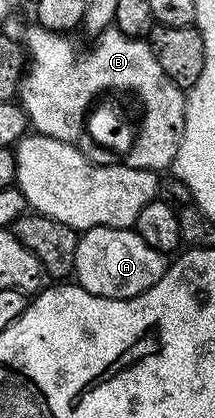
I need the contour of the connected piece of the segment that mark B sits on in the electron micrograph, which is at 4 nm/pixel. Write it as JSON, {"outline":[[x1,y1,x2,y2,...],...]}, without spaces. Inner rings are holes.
{"outline":[[31,24,26,30,24,50,28,55,28,69,23,73,20,83,21,93,42,94,38,98,38,118,46,126,79,126,85,127,87,115,90,113,97,94,105,90,127,90,138,97,142,105,142,123,137,124,134,142,128,153,129,165,141,170,166,172,176,160,176,152,180,152,180,140,184,136,184,120,186,119,186,94,183,87,178,86,160,68,160,60,150,50,149,41,140,38,129,38,118,30,107,28,100,34,94,47,87,54,78,54,74,47,73,37,58,34,54,30,46,30,43,26]]}

